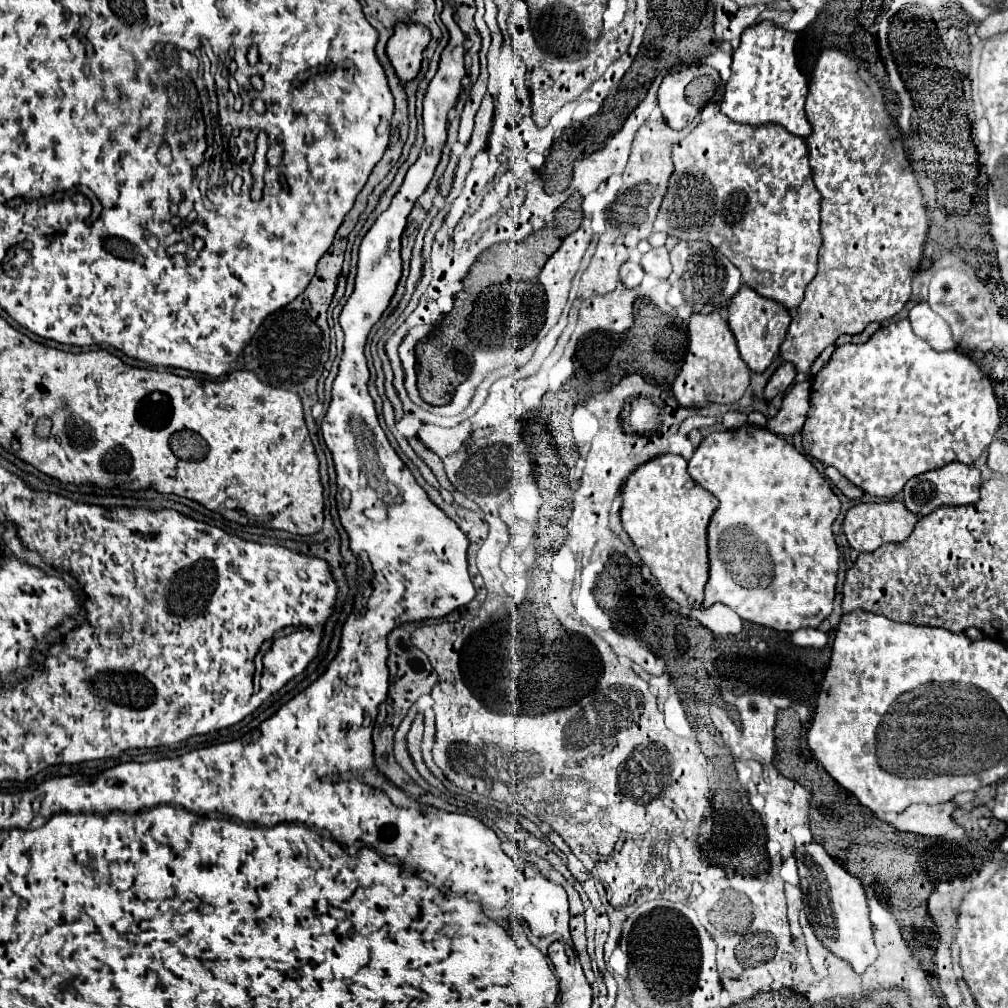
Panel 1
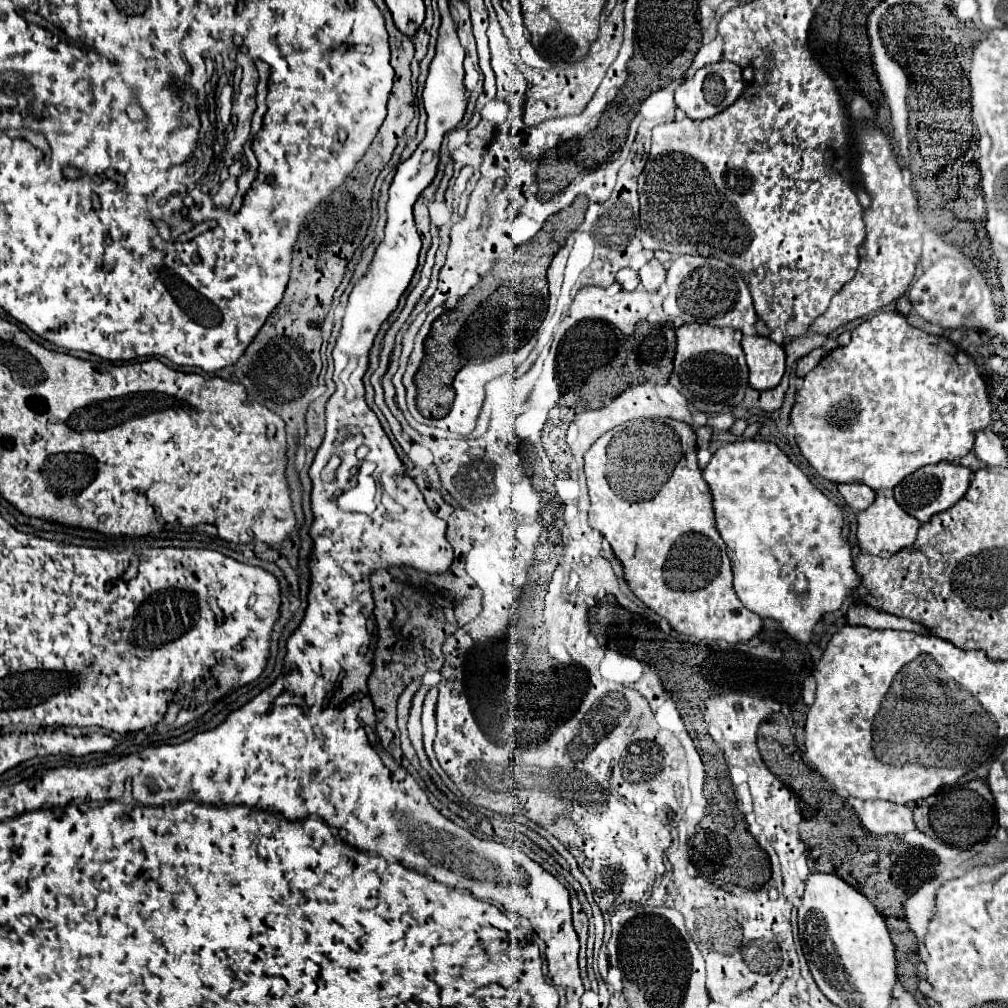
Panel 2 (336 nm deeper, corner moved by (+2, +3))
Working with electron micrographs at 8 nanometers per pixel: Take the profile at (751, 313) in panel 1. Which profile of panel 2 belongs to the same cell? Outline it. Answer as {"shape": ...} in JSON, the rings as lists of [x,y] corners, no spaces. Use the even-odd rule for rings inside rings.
{"shape":[[[743,335],[741,347],[745,347],[745,357],[747,357],[747,365],[749,365],[749,385],[757,391],[777,387],[777,383],[781,381],[781,377],[785,373],[785,351],[783,351],[783,347],[777,345],[773,339],[761,337],[761,335]]]}

